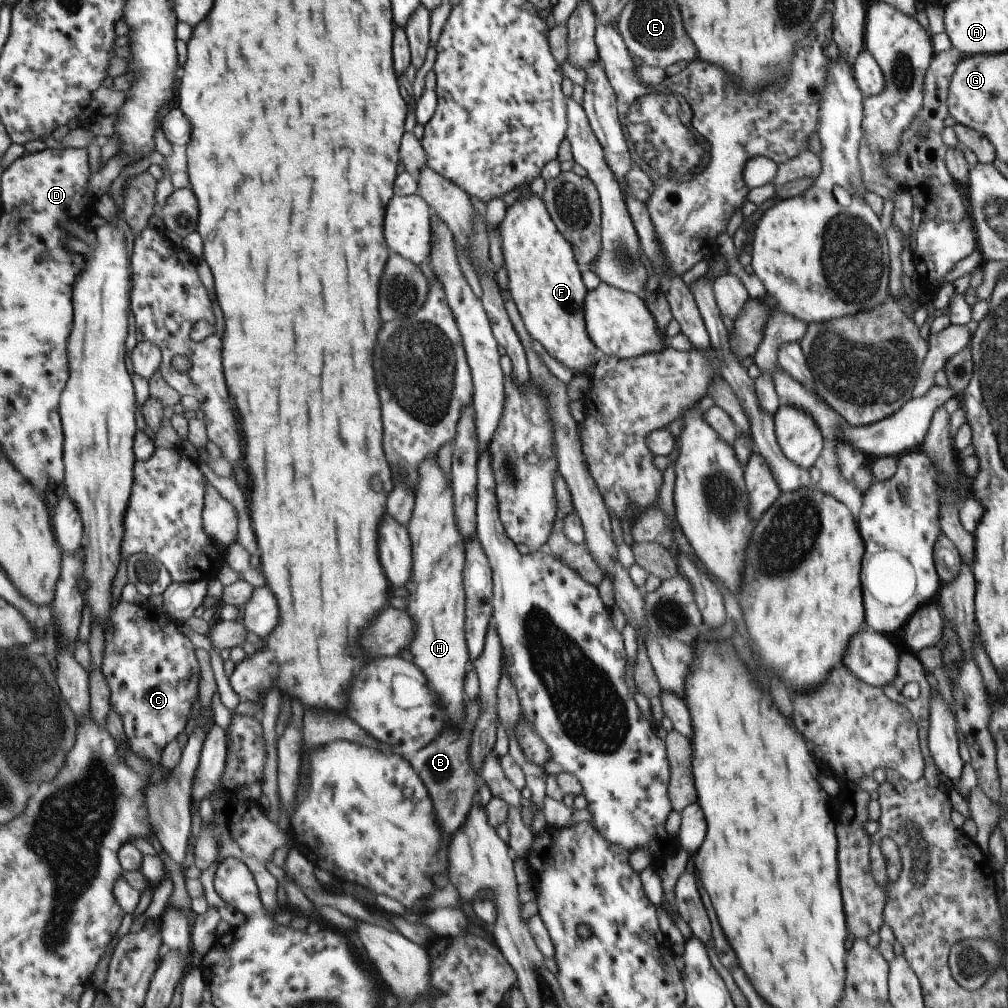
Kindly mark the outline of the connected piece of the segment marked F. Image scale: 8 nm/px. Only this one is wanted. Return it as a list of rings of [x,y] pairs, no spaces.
[[[533,194],[522,202],[515,201],[510,208],[506,208],[505,216],[499,224],[502,242],[502,257],[507,270],[508,293],[511,295],[521,320],[533,340],[537,340],[545,352],[571,370],[591,375],[596,363],[598,351],[587,334],[584,323],[583,299],[586,293],[581,280],[580,269],[573,256],[570,244],[555,228],[553,221],[545,210],[543,201]]]

